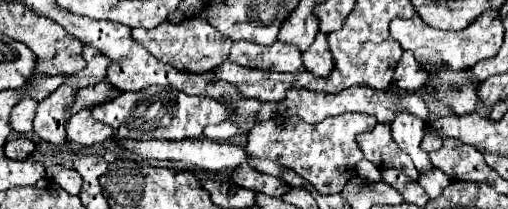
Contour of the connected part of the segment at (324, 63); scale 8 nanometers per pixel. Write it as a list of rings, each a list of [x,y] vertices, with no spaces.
[[[322,32],[316,34],[316,40],[312,42],[312,46],[306,52],[302,52],[302,62],[304,62],[304,68],[312,74],[318,74],[318,76],[330,74],[332,54],[328,48],[326,34],[322,34]]]

